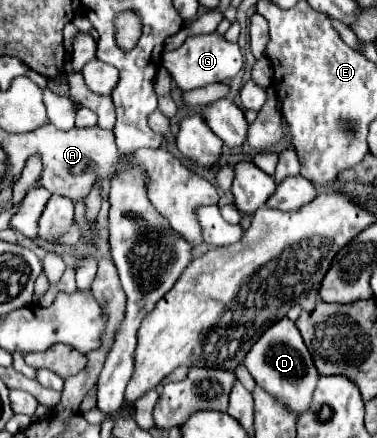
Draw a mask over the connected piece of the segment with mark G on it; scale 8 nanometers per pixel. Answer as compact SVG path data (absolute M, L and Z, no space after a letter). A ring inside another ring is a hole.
M214 31L208 35L190 35L178 49L164 53L162 65L170 71L180 89L198 89L202 85L222 83L234 77L242 69L242 53L238 43L230 43Z

